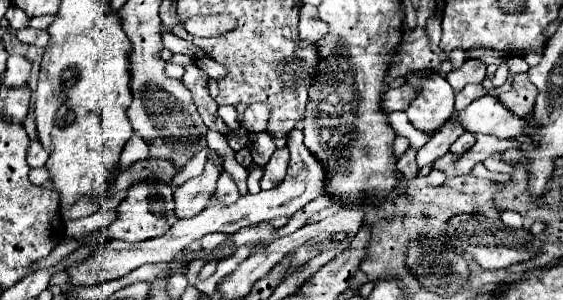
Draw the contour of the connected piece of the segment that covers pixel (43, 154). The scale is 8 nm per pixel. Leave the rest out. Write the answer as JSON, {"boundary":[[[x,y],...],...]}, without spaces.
{"boundary":[[[33,141],[29,145],[29,151],[27,151],[27,163],[29,167],[43,167],[47,161],[47,151],[41,147],[39,141]]]}

